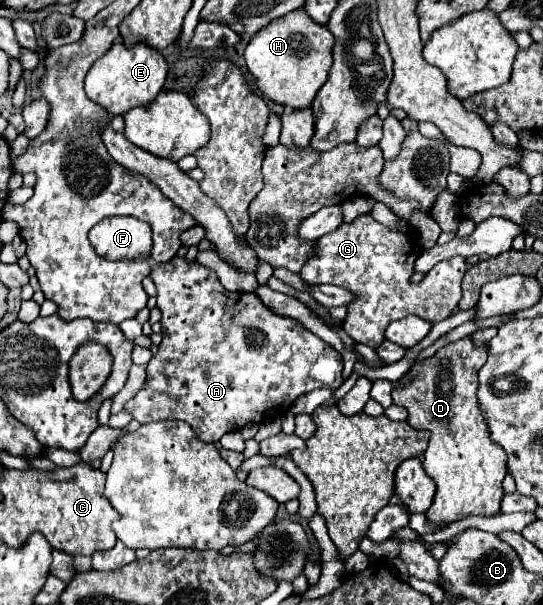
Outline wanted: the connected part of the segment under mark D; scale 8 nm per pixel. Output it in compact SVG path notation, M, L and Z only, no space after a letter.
M463 337L459 341L447 343L433 357L413 363L413 367L403 375L399 385L393 389L393 403L409 411L407 423L411 423L415 429L431 431L429 447L423 459L423 469L435 481L437 491L435 491L433 505L429 507L425 515L429 521L437 525L453 523L467 515L497 515L499 513L499 501L503 497L501 481L507 473L507 455L491 439L491 433L487 431L487 419L477 399L477 371L485 365L487 355L489 355L489 345L477 347L471 337Z

